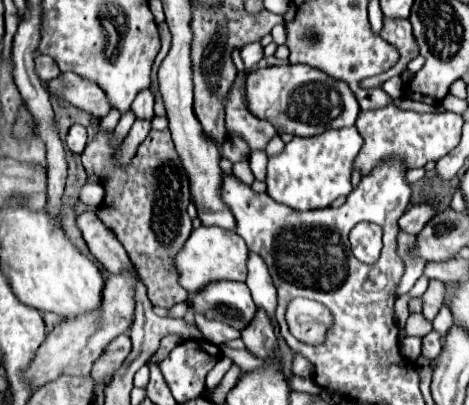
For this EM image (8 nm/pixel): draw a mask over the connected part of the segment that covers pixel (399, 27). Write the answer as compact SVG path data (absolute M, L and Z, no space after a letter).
M384 18L384 28L382 28L380 36L382 36L386 42L390 42L390 44L394 44L394 46L398 48L400 60L398 60L390 70L386 70L384 74L378 74L378 76L374 76L374 78L366 78L366 80L362 82L362 86L366 86L366 88L380 86L380 84L386 82L388 78L400 76L400 74L406 70L408 62L414 60L416 56L420 56L420 50L418 50L418 44L416 44L416 40L414 40L412 26L410 26L408 20Z

